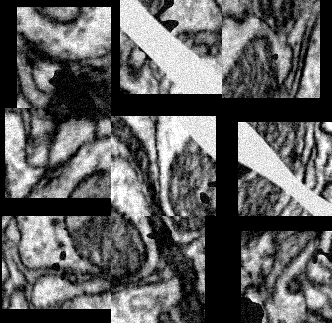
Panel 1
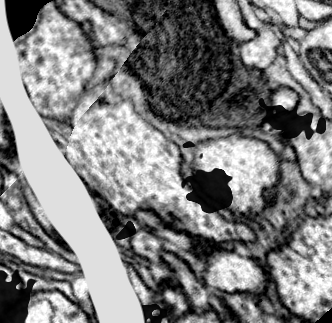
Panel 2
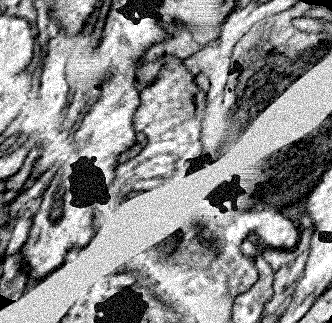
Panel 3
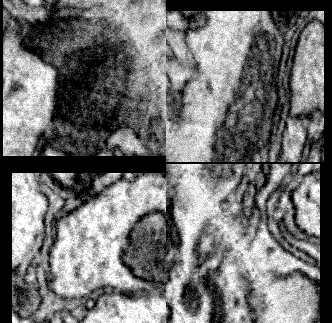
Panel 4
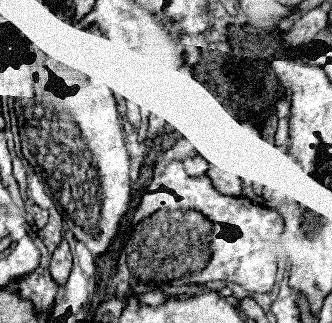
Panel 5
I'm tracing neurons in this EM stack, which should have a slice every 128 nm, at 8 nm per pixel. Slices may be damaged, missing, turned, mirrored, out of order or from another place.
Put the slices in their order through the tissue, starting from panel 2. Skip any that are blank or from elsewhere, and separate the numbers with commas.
2, 3, 4, 5, 1

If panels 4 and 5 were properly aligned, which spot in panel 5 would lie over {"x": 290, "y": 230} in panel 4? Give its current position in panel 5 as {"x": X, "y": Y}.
{"x": 5, "y": 239}

